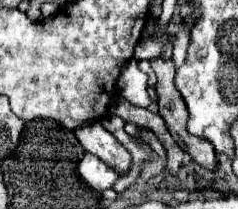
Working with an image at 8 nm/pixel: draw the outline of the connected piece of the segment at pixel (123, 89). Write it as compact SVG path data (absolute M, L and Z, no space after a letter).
M130 59L126 63L126 67L122 69L118 81L116 81L116 87L118 87L118 93L138 105L138 107L148 107L150 105L150 99L148 99L148 93L146 93L146 73L138 69L136 61Z

